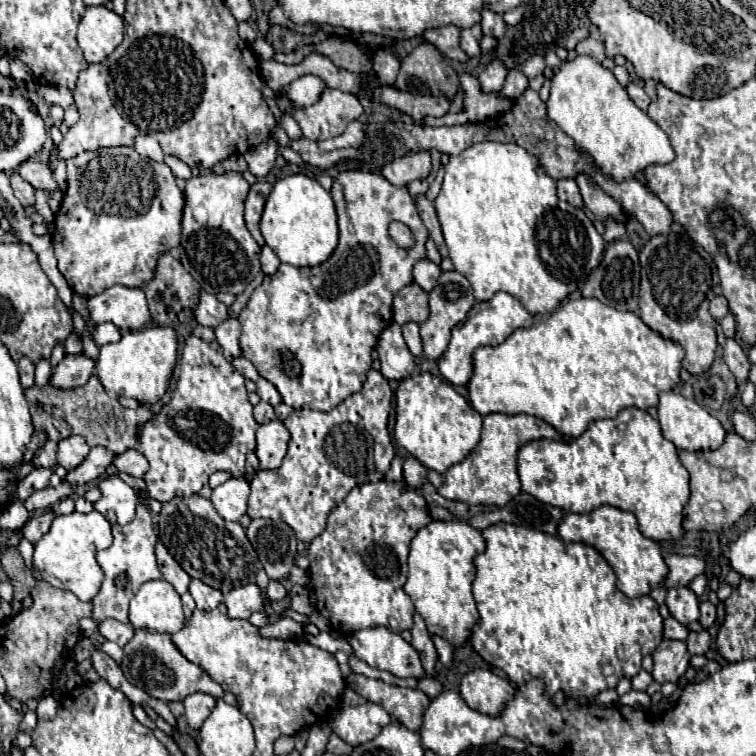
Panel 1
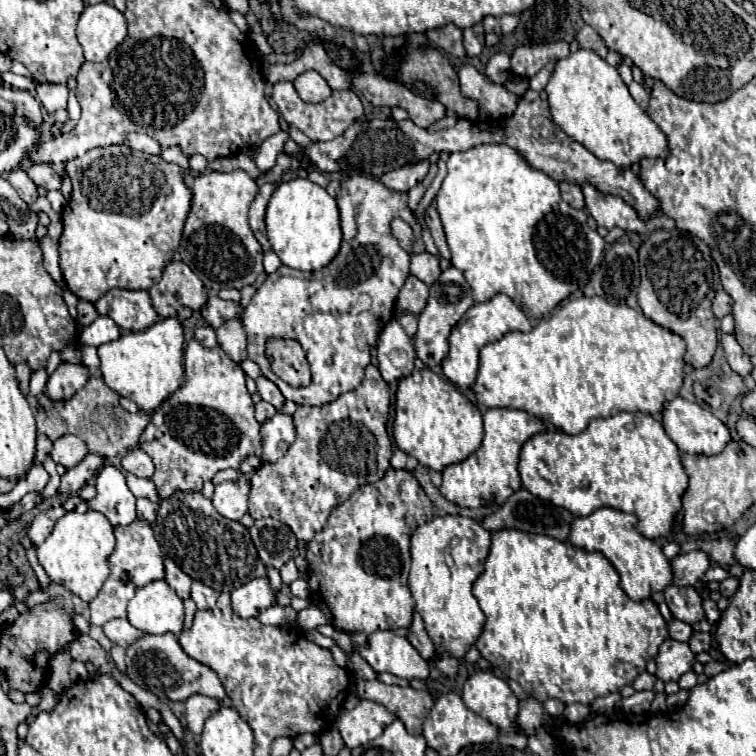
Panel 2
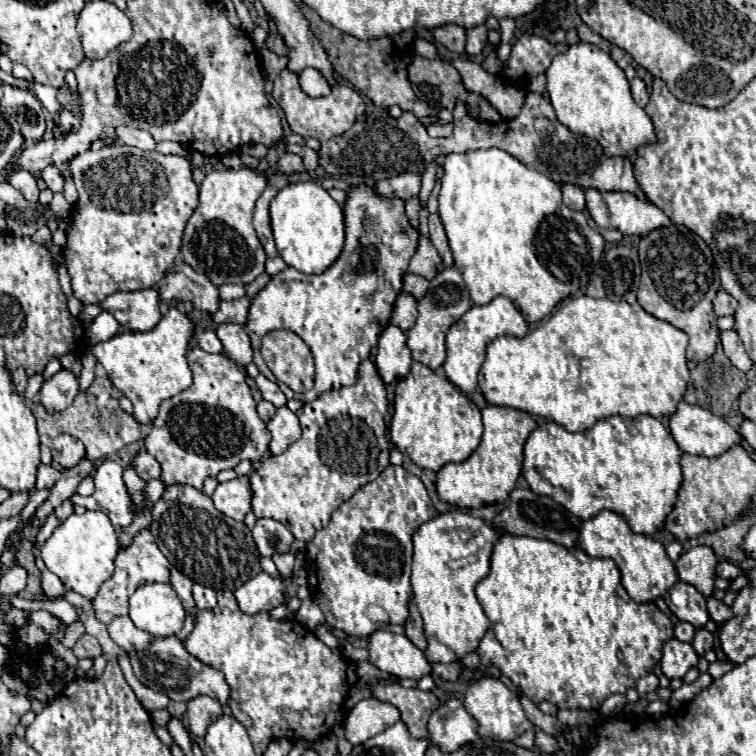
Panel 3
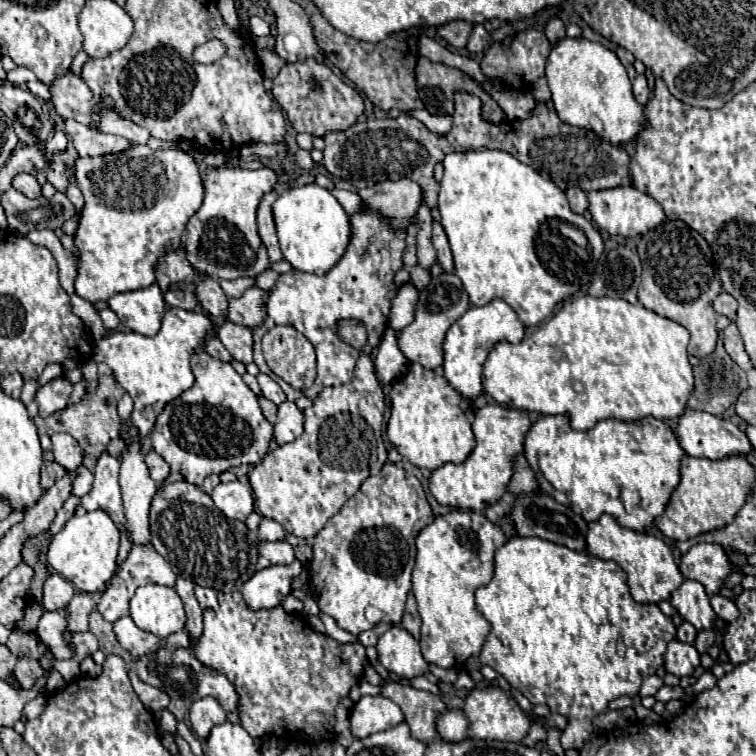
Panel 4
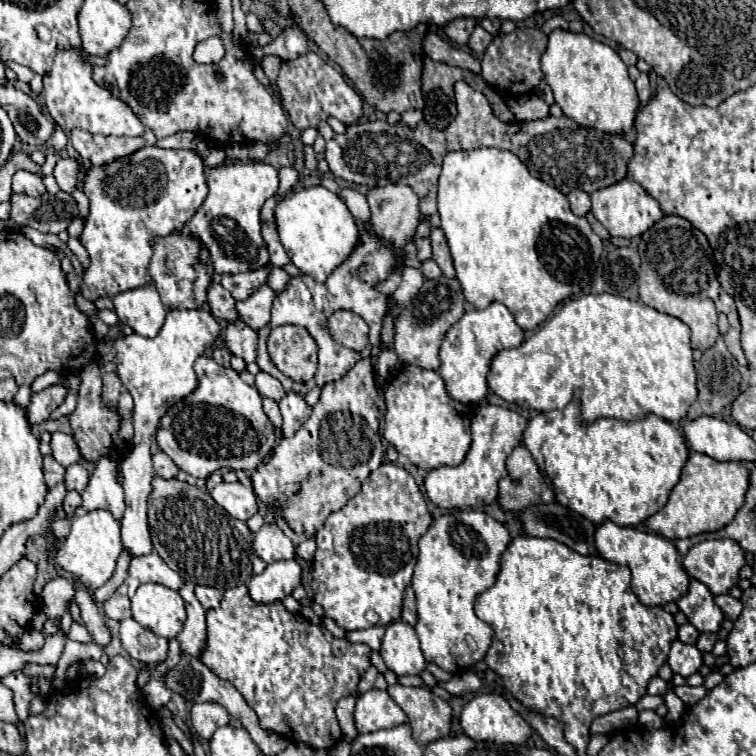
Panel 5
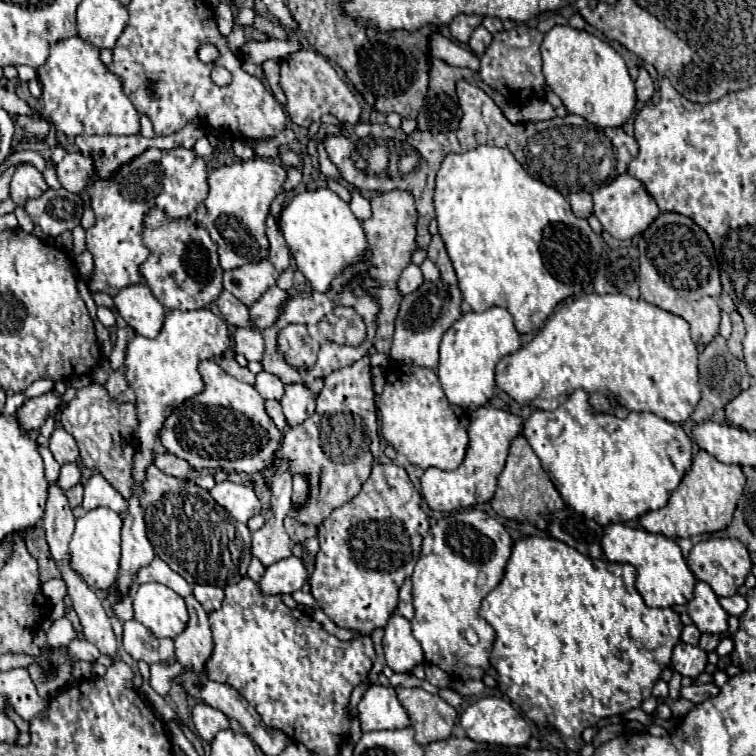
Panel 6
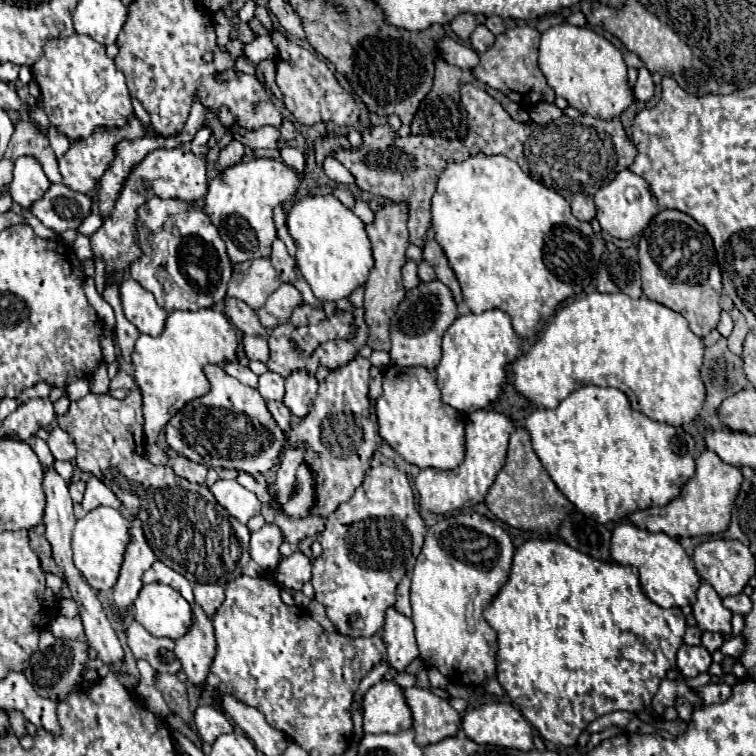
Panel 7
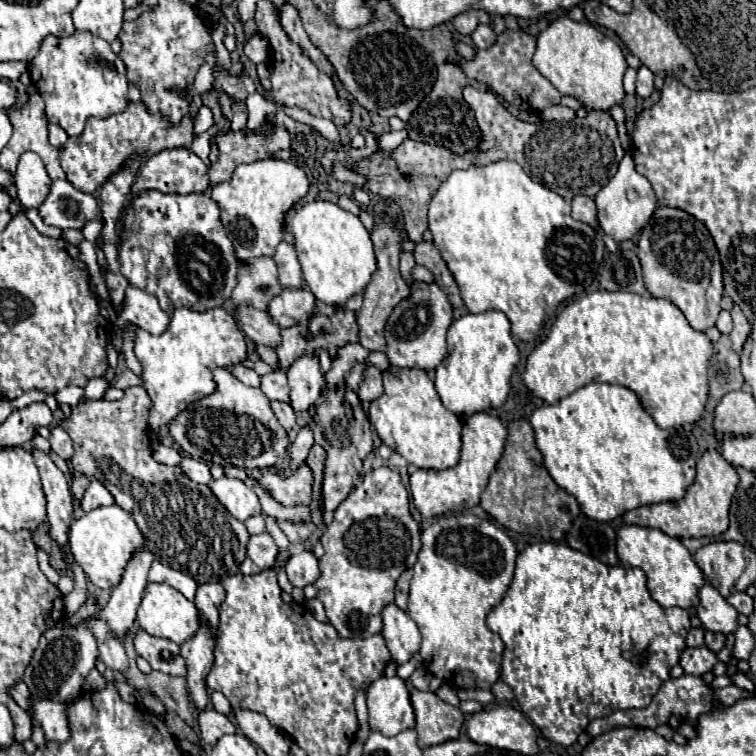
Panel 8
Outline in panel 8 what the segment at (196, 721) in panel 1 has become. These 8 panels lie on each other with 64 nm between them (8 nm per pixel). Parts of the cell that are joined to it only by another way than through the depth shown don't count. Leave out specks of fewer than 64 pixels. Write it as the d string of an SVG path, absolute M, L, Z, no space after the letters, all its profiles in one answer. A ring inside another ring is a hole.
M214 708L202 710L198 722L200 722L200 736L210 746L216 746L220 736L236 732L236 726L232 724L232 720L228 716L224 716L224 714L216 712Z

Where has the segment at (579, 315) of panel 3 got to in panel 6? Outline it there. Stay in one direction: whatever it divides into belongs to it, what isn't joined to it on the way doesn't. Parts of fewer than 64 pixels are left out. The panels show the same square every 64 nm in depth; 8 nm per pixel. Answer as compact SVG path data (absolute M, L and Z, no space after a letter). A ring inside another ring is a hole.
M595 292L572 296L558 305L528 346L500 360L496 366L496 384L516 402L540 410L556 410L576 388L584 388L596 410L610 412L608 392L612 392L618 394L624 410L652 412L674 424L682 424L692 416L702 394L698 384L698 348L690 338L684 318L648 304L644 298L632 300L624 294L602 296Z

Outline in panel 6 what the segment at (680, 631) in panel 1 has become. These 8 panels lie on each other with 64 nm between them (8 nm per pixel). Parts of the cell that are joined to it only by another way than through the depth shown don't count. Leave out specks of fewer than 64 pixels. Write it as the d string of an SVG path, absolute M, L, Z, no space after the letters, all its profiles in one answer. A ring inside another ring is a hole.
M694 624L684 626L684 630L682 630L682 642L684 642L684 644L698 646L698 640L700 640L700 630L698 630Z

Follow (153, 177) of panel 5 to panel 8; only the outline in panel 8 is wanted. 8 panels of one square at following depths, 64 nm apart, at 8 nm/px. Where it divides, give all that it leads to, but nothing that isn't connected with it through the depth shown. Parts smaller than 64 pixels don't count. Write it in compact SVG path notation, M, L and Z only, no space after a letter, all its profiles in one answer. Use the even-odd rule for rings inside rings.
M172 148L162 150L146 160L146 164L138 172L138 180L132 186L132 194L140 194L146 188L160 190L160 192L172 192L172 194L190 194L190 192L204 192L210 186L208 182L208 166L190 150L186 148Z

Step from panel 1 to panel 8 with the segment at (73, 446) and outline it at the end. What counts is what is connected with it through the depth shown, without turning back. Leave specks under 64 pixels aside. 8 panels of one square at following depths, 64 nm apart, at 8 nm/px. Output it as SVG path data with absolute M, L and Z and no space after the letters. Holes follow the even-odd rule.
M60 426L52 428L52 432L50 432L50 444L52 444L52 450L58 456L62 456L64 460L72 458L72 454L74 454L72 440L70 440L70 436L68 436L68 432L64 428L60 428Z

